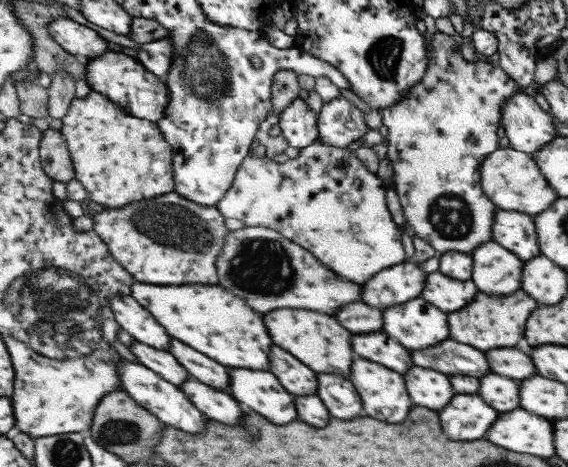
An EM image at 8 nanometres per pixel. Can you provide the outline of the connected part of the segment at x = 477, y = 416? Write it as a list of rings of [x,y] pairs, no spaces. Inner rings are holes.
[[[453,394],[449,405],[440,412],[441,425],[453,441],[471,441],[471,439],[484,439],[489,427],[499,419],[499,411],[489,406],[483,398],[475,394]]]

